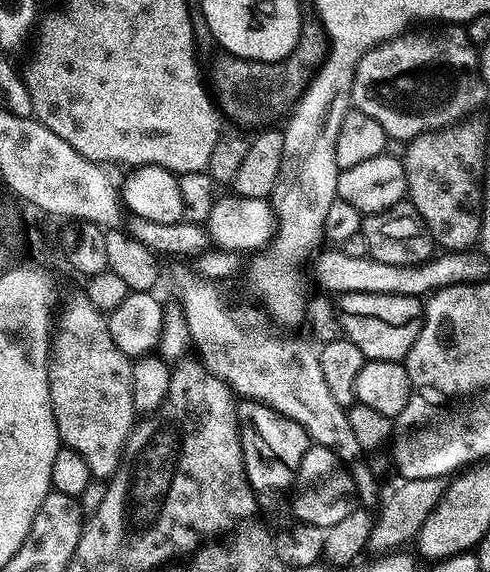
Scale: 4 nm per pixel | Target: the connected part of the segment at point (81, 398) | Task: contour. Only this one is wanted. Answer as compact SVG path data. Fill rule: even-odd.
M83 293L70 296L65 301L60 316L55 316L54 330L50 335L48 353L50 406L54 413L54 421L58 425L61 444L82 453L86 465L90 465L93 479L112 478L120 464L128 434L132 432L137 422L138 412L132 400L132 365L133 360L114 345L114 337L110 337L105 312L94 309L94 305L90 305L90 301Z

